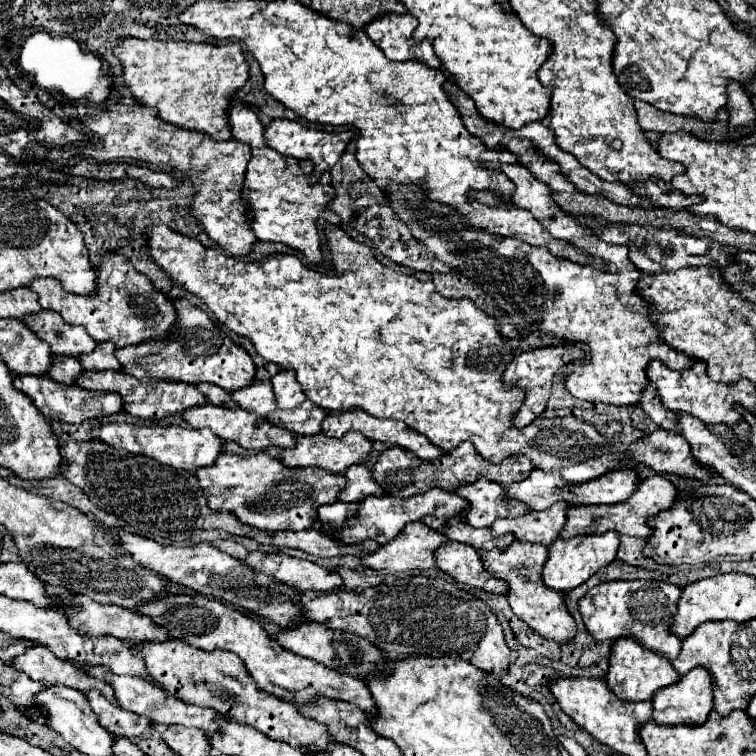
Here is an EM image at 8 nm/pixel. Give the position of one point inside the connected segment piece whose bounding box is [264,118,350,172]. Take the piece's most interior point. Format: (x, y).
(288, 137)

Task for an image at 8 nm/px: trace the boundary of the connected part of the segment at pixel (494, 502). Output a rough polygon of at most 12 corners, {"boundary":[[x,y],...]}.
{"boundary":[[490,480],[464,484],[456,494],[470,502],[462,516],[488,528],[496,518],[518,518],[526,504],[506,500]]}

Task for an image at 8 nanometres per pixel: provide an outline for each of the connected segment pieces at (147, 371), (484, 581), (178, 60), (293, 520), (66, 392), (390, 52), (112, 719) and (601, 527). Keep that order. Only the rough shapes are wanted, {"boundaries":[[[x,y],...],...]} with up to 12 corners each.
{"boundaries":[[[174,302],[172,340],[116,350],[134,378],[254,384],[256,366],[206,312]],[[462,542],[442,544],[436,566],[454,580],[492,594],[510,590],[484,570]],[[118,38],[136,102],[230,140],[248,80],[234,42]],[[222,452],[196,478],[212,510],[306,530],[346,478]],[[14,376],[48,420],[80,424],[122,412],[114,392],[50,376]],[[390,12],[364,32],[390,60],[440,68],[432,46],[414,42],[414,16]],[[98,690],[86,700],[116,736],[148,738],[150,720],[108,702]],[[652,476],[620,504],[574,506],[562,538],[650,538],[648,520],[676,502],[678,488]]]}

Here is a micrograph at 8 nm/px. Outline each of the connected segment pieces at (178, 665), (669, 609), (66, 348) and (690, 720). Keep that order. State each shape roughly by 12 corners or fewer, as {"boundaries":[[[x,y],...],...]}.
{"boundaries":[[[134,642],[166,696],[320,752],[326,726],[262,692],[234,652]],[[656,580],[602,582],[580,598],[596,640],[634,638],[674,660],[682,590]],[[42,310],[24,324],[54,356],[80,358],[96,348],[82,326]],[[694,668],[654,694],[654,722],[700,726],[712,678]]]}

